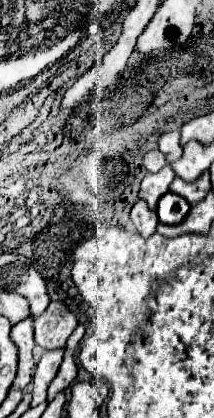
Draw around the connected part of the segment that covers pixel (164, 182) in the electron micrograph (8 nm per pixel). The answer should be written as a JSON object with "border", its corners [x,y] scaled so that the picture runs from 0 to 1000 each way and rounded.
{"border":[[[776,395],[766,409],[738,409],[738,414],[720,414],[720,419],[692,414],[692,419],[664,428],[664,443],[654,443],[654,462],[645,462],[654,476],[682,481],[710,505],[729,505],[729,490],[738,490],[748,471],[785,462],[785,447],[794,447],[794,438],[813,433],[813,423],[822,423],[822,419],[813,419],[813,409],[804,409],[794,395]]]}

